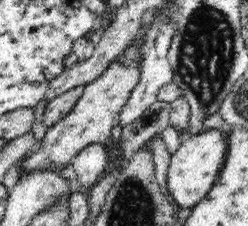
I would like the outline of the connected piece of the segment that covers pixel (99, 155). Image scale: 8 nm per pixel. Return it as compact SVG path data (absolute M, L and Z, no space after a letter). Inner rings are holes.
M102 143L86 145L72 160L78 181L88 190L94 187L108 166L108 152Z

